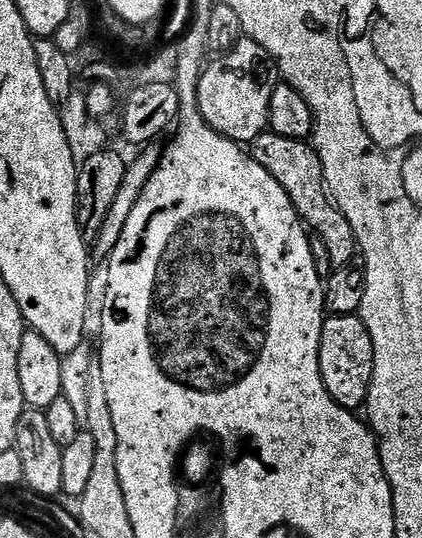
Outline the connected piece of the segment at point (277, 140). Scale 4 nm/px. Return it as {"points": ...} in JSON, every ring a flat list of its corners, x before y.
{"points":[[268,129,249,144,249,154,271,174,273,181,277,181,281,189,285,189,299,218,316,238,325,243,333,267,338,269,352,266,357,259,353,225,349,225,345,213,341,213,341,209,335,206,335,201,327,190,327,184,323,182,323,166,314,146,301,139,281,137,276,131]]}

